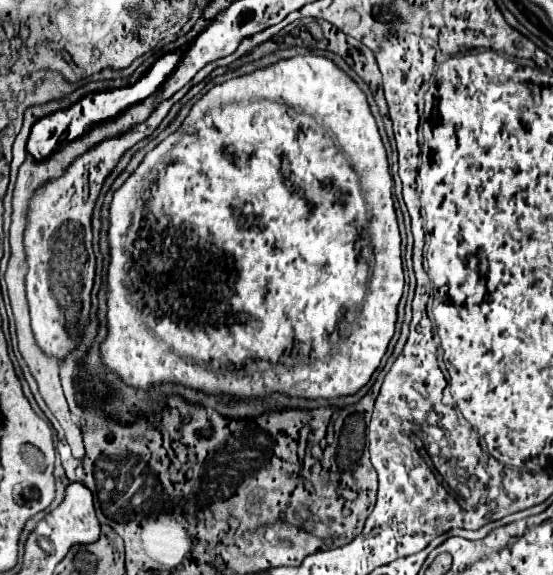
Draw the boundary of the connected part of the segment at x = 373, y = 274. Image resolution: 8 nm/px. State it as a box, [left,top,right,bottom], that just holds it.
[100,56,404,400]

